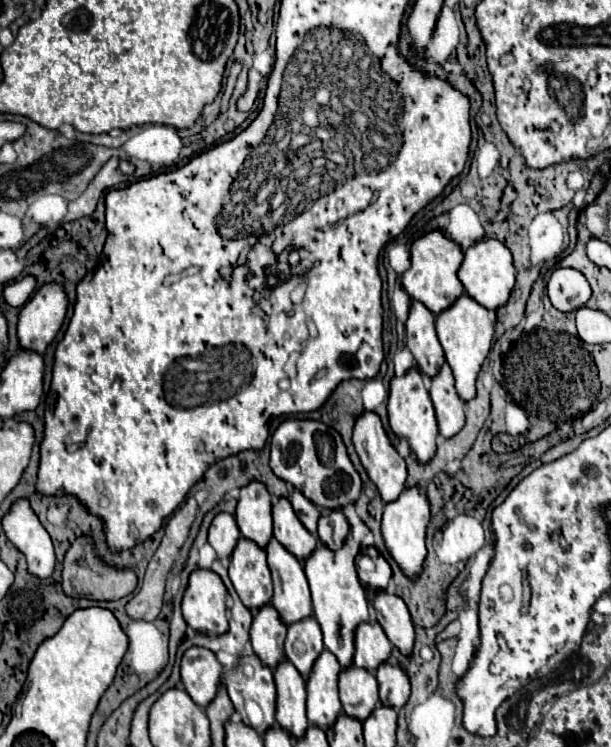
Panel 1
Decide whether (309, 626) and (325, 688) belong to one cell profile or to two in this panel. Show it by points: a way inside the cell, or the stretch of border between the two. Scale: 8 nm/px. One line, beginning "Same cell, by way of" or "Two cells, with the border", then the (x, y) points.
Two cells, with the border (306, 679), (307, 676), (310, 676), (311, 668), (314, 667), (315, 660), (318, 659), (320, 655), (322, 655), (322, 651), (324, 650), (324, 648)

